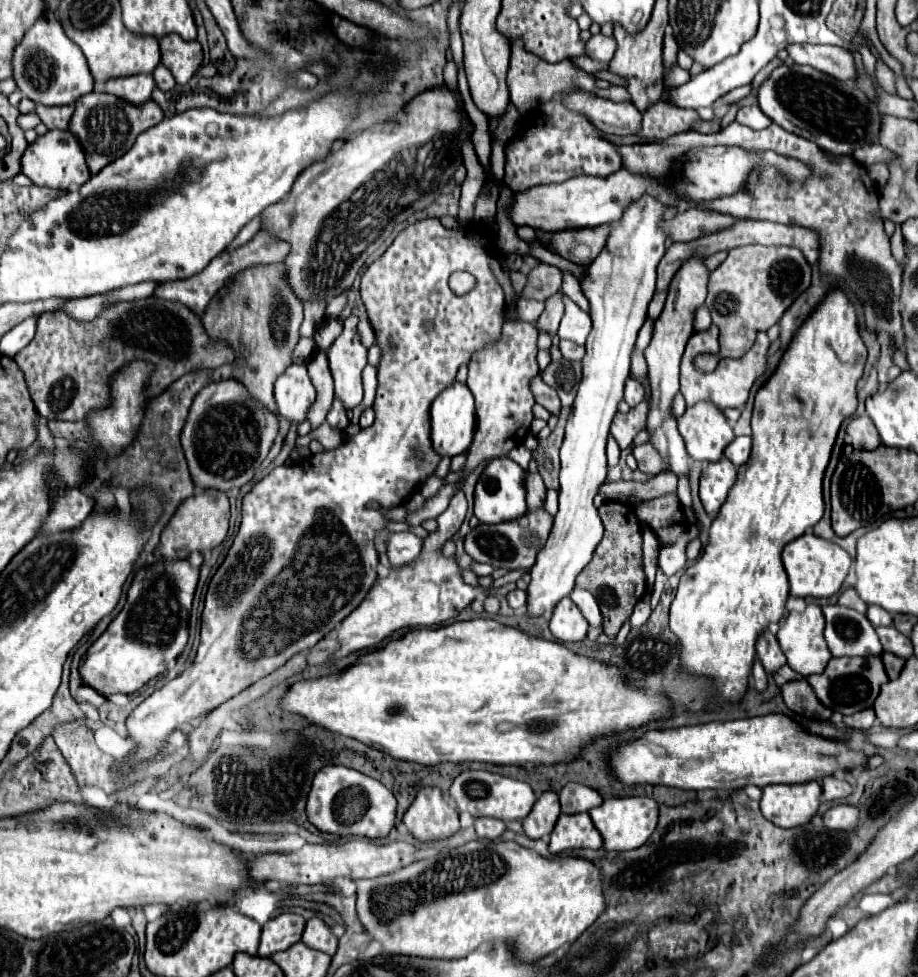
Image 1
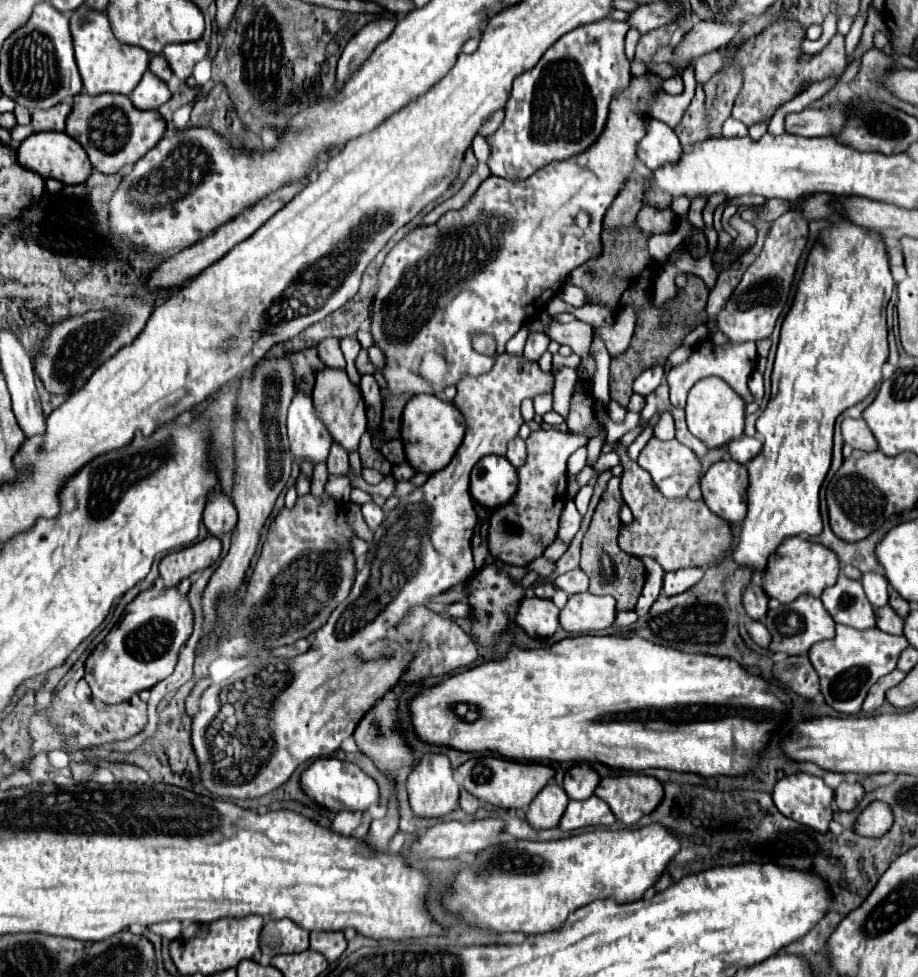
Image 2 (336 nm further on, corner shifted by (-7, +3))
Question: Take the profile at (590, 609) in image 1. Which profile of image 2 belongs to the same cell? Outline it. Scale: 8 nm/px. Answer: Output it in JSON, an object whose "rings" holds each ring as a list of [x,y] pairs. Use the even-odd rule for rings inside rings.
{"rings":[[[571,570],[571,572],[565,572],[561,576],[557,576],[553,580],[553,584],[557,588],[561,588],[563,592],[567,592],[569,596],[573,594],[579,594],[579,592],[585,592],[587,586],[589,586],[589,578],[583,570]]]}

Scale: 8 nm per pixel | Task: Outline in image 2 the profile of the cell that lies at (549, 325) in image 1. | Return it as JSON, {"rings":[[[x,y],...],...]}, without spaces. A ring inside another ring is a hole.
{"rings":[[[543,332],[529,334],[523,356],[525,356],[529,362],[537,362],[537,360],[541,358],[541,354],[547,350],[547,346],[549,346],[549,338],[547,338]]]}

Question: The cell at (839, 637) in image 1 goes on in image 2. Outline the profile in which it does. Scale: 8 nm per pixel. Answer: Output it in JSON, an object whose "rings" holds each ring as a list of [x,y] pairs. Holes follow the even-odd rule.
{"rings":[[[839,576],[835,586],[823,590],[821,602],[837,624],[855,626],[859,630],[875,628],[875,612],[859,580]]]}

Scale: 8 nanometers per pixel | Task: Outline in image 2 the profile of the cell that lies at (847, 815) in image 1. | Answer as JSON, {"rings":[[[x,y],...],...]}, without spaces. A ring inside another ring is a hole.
{"rings":[[[871,802],[855,822],[855,832],[867,838],[879,838],[893,826],[893,812],[885,802]]]}

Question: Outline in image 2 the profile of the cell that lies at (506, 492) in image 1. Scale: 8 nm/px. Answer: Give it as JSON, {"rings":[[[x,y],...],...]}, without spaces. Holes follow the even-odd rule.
{"rings":[[[483,456],[473,472],[469,482],[469,494],[475,502],[485,508],[503,506],[511,500],[511,494],[517,490],[517,470],[507,462],[505,456]]]}

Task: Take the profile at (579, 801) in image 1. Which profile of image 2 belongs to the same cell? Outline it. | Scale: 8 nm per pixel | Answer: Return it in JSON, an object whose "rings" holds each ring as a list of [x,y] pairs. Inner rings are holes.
{"rings":[[[573,764],[565,774],[565,792],[571,800],[587,800],[599,784],[599,774],[589,764]]]}

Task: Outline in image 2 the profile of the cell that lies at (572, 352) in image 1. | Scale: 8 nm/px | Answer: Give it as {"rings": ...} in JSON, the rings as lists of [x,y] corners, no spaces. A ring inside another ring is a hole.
{"rings":[[[551,320],[543,330],[551,340],[559,344],[567,344],[577,356],[589,356],[589,346],[593,340],[593,328],[579,320],[563,324],[559,320]]]}

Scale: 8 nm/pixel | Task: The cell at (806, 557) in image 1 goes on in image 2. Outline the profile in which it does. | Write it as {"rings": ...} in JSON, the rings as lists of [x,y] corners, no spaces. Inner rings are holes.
{"rings":[[[799,536],[787,538],[775,554],[771,554],[765,574],[761,578],[763,590],[769,598],[779,600],[781,604],[791,604],[795,598],[807,596],[821,596],[821,592],[837,582],[839,576],[839,558],[825,546],[803,540]]]}

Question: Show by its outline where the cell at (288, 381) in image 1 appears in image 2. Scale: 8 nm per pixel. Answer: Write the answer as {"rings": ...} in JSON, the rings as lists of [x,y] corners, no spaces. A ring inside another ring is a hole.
{"rings":[[[297,392],[289,406],[287,436],[293,460],[309,460],[313,466],[327,460],[333,438],[329,436],[323,422],[317,418],[313,400],[305,392]]]}

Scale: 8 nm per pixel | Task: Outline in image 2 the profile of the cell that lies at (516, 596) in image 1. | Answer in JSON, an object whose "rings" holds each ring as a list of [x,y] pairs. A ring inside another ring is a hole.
{"rings":[[[527,596],[519,606],[515,622],[529,636],[551,638],[559,626],[559,608],[547,598]]]}

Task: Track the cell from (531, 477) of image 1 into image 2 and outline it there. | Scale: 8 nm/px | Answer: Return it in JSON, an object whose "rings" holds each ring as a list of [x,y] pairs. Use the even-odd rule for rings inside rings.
{"rings":[[[517,436],[517,438],[513,438],[509,444],[507,444],[507,454],[505,454],[505,458],[515,466],[515,468],[519,468],[523,462],[525,462],[525,442]]]}

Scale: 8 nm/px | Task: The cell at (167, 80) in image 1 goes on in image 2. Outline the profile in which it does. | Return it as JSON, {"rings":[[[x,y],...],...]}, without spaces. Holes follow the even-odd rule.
{"rings":[[[151,56],[151,60],[149,60],[149,70],[151,70],[155,76],[159,76],[163,82],[169,82],[169,78],[173,76],[173,74],[171,74],[171,68],[167,66],[167,60],[165,60],[163,56]]]}

